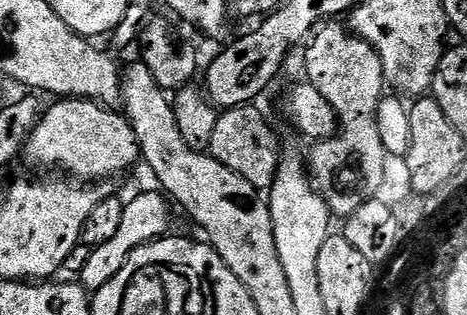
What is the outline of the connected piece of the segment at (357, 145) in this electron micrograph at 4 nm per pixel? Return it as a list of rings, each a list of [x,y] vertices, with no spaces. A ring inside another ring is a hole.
[[[341,22],[322,23],[312,33],[308,44],[309,49],[305,52],[305,72],[309,75],[306,76],[308,83],[313,84],[315,90],[319,90],[319,94],[323,94],[327,98],[327,102],[331,102],[337,115],[339,131],[331,139],[314,143],[310,147],[313,149],[310,150],[309,156],[307,155],[307,167],[313,187],[325,199],[330,213],[334,217],[348,218],[351,214],[355,214],[355,210],[359,210],[359,206],[374,199],[380,193],[377,191],[385,184],[387,157],[383,138],[379,134],[379,126],[377,125],[379,102],[387,88],[383,74],[383,62],[370,44],[353,35],[348,27]]]

